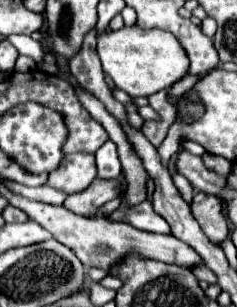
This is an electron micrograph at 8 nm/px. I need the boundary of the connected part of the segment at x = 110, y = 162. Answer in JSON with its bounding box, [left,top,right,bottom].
[94,140,120,178]

